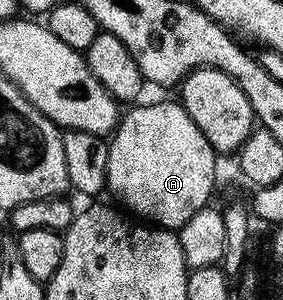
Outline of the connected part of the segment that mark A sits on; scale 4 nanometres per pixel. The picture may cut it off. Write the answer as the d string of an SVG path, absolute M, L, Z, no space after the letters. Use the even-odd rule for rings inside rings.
M178 101L139 105L132 105L128 109L132 110L120 117L119 125L110 135L106 189L112 190L128 206L128 211L136 210L140 219L178 231L193 212L212 201L217 155Z

